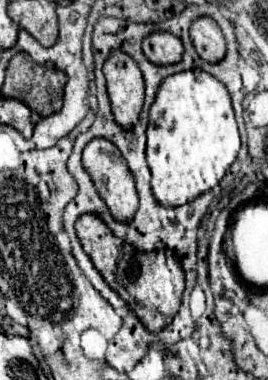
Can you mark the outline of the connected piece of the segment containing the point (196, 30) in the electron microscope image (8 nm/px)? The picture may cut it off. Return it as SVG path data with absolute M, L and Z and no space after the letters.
M200 16L192 22L190 38L202 60L218 62L224 58L224 54L226 54L224 34L222 34L220 26L216 24L216 20L212 20L210 16Z

